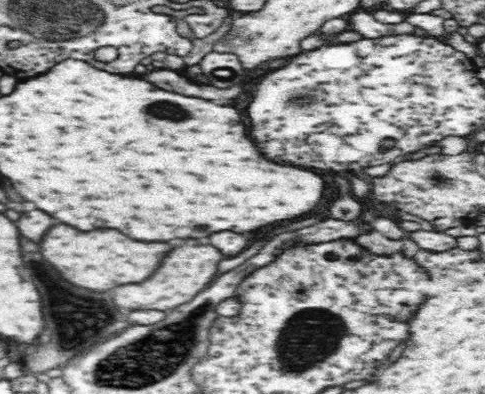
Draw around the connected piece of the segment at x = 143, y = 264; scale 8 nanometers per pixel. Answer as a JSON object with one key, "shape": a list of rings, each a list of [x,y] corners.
{"shape":[[[57,224],[49,228],[49,232],[41,240],[43,258],[71,284],[79,288],[87,288],[93,292],[105,292],[109,288],[141,282],[153,274],[159,266],[163,254],[169,252],[171,246],[161,242],[135,242],[121,234],[119,230],[91,230],[81,232],[73,230],[67,224]]]}

